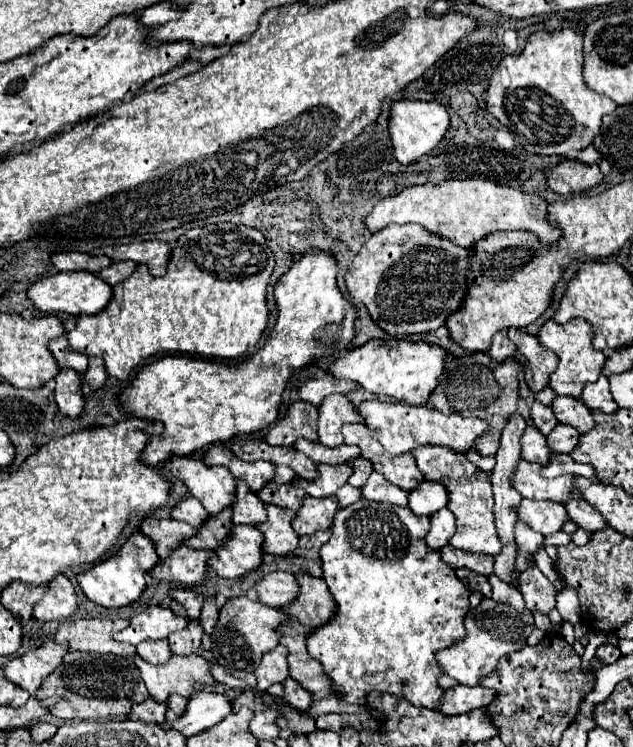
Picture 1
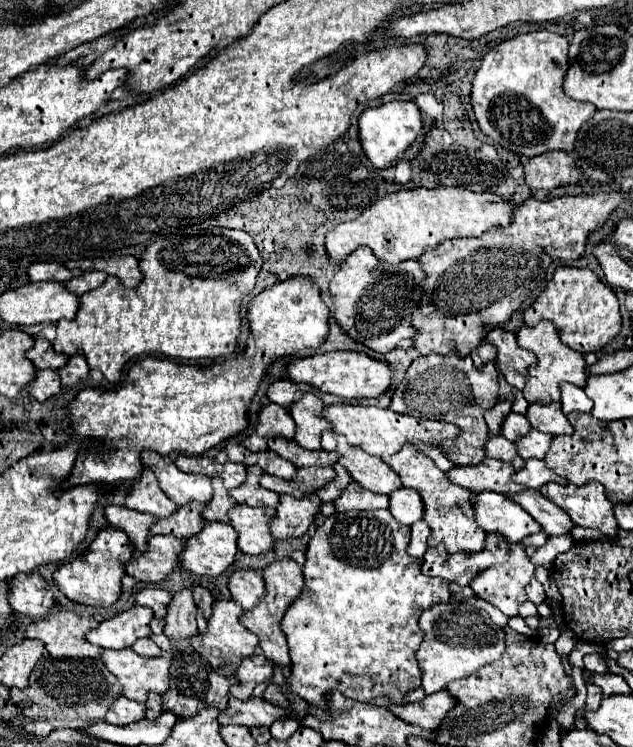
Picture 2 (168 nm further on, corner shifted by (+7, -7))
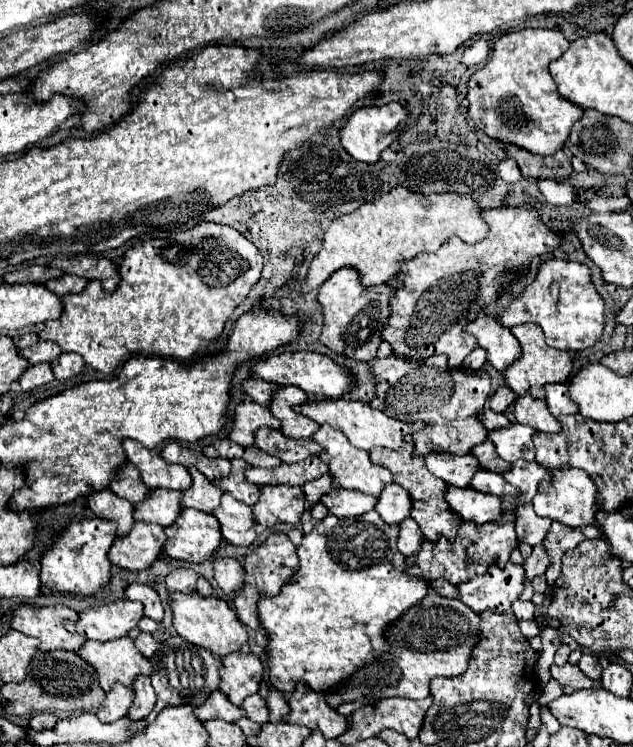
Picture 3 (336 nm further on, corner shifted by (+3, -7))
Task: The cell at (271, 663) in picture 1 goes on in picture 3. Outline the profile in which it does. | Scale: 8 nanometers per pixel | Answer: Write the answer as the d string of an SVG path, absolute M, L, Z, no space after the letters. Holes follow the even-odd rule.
M233 652L225 656L221 666L221 684L219 690L227 694L227 698L241 706L243 700L259 690L259 682L263 678L261 658L255 654Z

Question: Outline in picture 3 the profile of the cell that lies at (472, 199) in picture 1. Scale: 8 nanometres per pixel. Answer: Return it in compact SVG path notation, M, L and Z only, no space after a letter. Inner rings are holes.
M403 186L393 188L379 200L359 206L355 212L339 216L331 222L321 252L313 258L309 274L303 282L303 294L317 290L341 266L353 266L361 272L363 286L375 286L389 280L401 264L419 252L435 252L451 236L459 236L467 244L481 242L487 224L481 218L483 208L471 196L461 194L419 194Z

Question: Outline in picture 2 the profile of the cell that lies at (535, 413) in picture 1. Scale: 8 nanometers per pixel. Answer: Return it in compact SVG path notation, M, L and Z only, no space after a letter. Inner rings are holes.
M511 412L509 416L505 416L505 422L501 424L501 436L505 436L507 440L513 442L513 438L521 438L529 432L531 424L525 420L523 414L515 414Z

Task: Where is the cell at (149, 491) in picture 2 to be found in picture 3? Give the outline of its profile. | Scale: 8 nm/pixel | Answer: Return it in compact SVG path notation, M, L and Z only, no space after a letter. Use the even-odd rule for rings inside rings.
M127 462L117 476L119 476L119 478L113 480L109 488L111 488L119 498L129 500L133 506L135 506L135 504L141 504L143 500L147 500L149 488L143 484L143 478L141 478L137 466L133 466L131 462Z

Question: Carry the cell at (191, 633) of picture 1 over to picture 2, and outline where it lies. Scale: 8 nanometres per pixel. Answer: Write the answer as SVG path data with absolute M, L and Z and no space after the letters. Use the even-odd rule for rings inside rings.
M183 588L173 594L167 616L165 616L165 636L169 638L191 638L197 634L197 622L195 622L195 604L191 596L191 588Z

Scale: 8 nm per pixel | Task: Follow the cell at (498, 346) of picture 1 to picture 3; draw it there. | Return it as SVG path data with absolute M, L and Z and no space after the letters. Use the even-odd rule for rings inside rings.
M477 346L477 348L465 358L463 368L469 368L469 370L481 370L485 362L487 362L487 352L485 352L481 346Z

